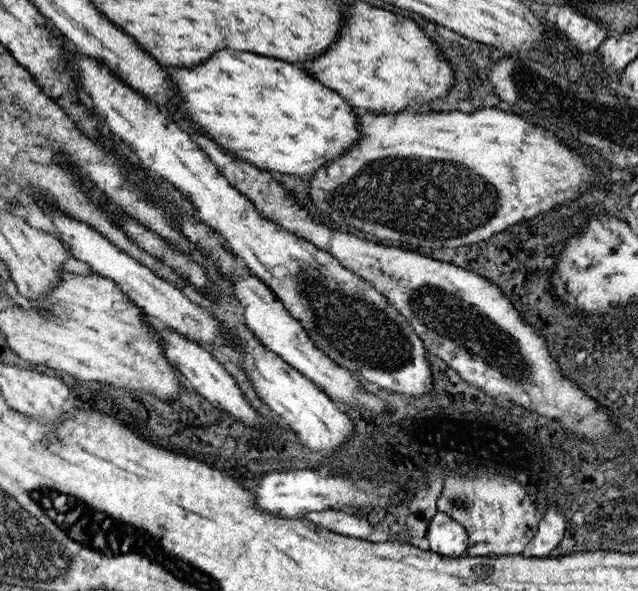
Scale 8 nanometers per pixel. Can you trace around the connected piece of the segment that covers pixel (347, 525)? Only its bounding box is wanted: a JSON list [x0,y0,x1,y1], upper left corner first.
[301,509,373,540]

